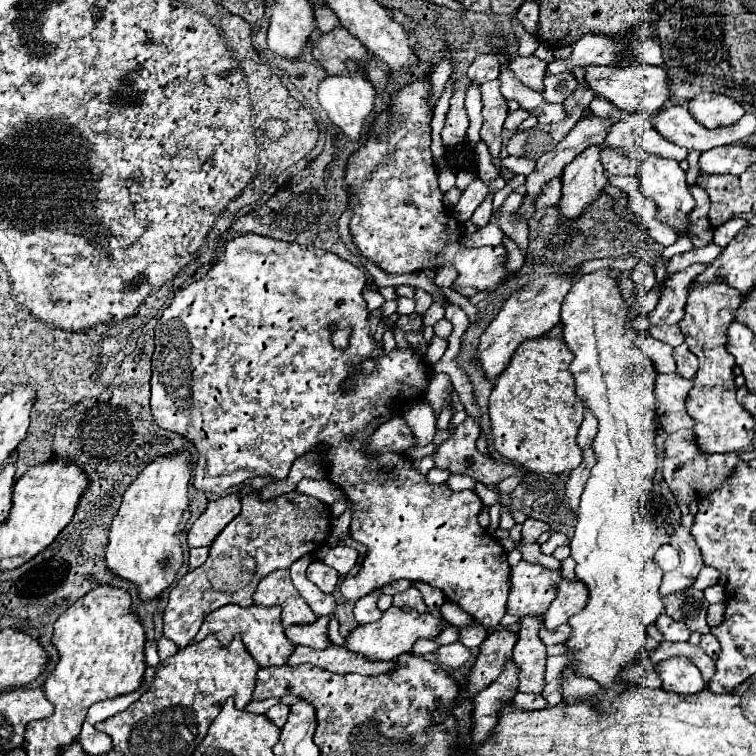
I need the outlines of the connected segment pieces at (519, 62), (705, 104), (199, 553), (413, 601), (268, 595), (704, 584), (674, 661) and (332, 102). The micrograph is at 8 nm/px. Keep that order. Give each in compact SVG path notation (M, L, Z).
M512 56L508 60L508 68L516 74L516 78L526 84L532 90L544 90L544 72L546 72L546 62L536 58L536 56Z
M702 92L688 104L690 114L706 128L730 126L744 116L744 106L720 92Z
M208 546L192 548L192 550L190 550L190 568L198 568L198 566L202 566L204 560L208 558L208 552L210 552Z
M410 588L402 594L396 594L394 596L394 606L396 608L412 608L412 610L418 610L418 612L426 612L428 606L424 604L422 600L422 594L418 592L418 588Z
M290 570L270 572L260 580L256 594L256 606L282 606L282 626L290 624L310 624L316 620L316 614L308 606L308 602L298 594L290 580Z
M704 566L704 568L700 570L700 574L698 574L696 582L694 582L694 588L704 590L704 588L708 588L708 586L716 586L716 584L718 584L718 580L720 580L720 572L714 572L712 568Z
M672 656L658 664L654 664L654 670L658 672L662 680L662 688L666 692L676 694L696 694L704 688L702 674L698 668L684 656Z
M352 72L348 76L326 76L320 82L318 88L318 102L320 106L328 112L330 120L354 142L360 142L362 138L362 130L364 130L364 122L370 116L370 112L374 110L374 88L370 86L370 82L360 74L360 72Z

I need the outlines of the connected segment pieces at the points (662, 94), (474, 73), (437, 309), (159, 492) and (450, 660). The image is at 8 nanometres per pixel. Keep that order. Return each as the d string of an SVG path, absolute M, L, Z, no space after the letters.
M638 64L638 66L626 66L626 68L588 66L586 82L590 84L590 88L596 94L604 96L614 106L618 106L620 110L630 112L630 114L642 112L646 116L654 116L654 112L658 112L658 108L662 108L662 104L672 102L670 100L670 80L668 80L666 70L660 66L650 66L650 64Z
M478 54L466 74L468 74L468 80L472 80L476 84L494 80L500 74L500 60L494 54Z
M434 302L430 306L430 310L424 314L424 326L434 326L442 318L444 318L444 308L442 308L442 304L436 304Z
M176 450L152 460L124 492L120 510L112 522L106 564L114 574L136 582L142 600L156 598L164 588L172 586L184 564L182 524L190 516L190 468L188 450Z
M452 642L452 644L446 644L446 646L438 646L434 656L438 658L440 664L444 664L452 670L458 670L472 656L472 650L466 648L462 642Z

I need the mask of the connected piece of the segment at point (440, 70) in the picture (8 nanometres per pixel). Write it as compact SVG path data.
M446 52L444 60L434 68L434 72L432 72L432 76L430 76L430 80L432 80L432 92L430 92L430 96L428 96L428 104L430 104L432 110L434 110L438 98L440 98L442 92L444 92L446 80L450 78L450 72L452 72L452 62L450 62L450 54Z

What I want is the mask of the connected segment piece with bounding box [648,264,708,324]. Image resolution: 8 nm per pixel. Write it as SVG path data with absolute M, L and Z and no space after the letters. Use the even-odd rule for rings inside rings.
M692 264L690 268L666 278L658 306L648 314L650 324L678 324L678 320L684 318L688 284L706 268L708 264Z

